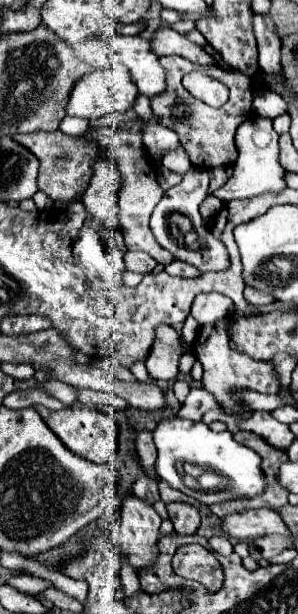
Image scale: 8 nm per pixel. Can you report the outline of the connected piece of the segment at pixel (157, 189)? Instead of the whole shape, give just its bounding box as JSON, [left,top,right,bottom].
[89,120,175,266]

